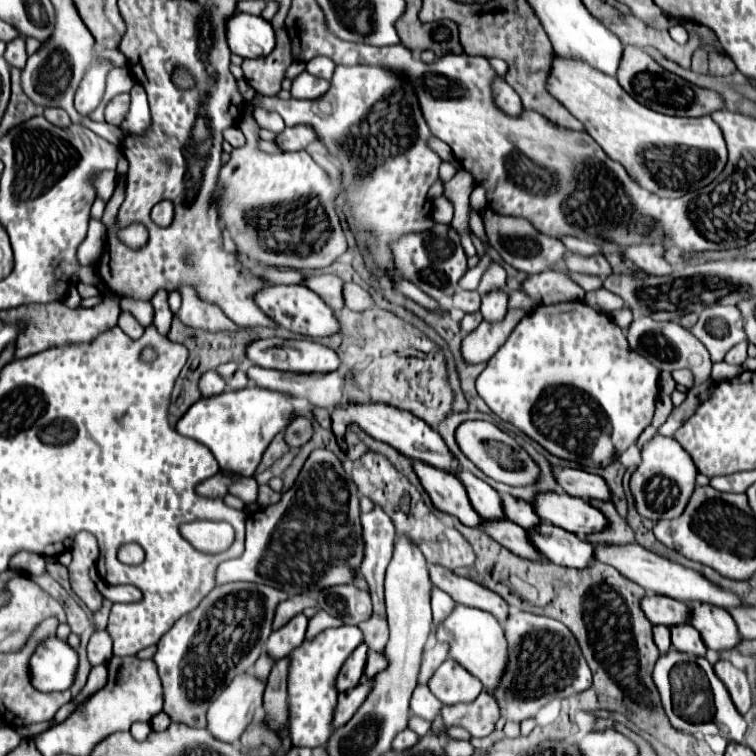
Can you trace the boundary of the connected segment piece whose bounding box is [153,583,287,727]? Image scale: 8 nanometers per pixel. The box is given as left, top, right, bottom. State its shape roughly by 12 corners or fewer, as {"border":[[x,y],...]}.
{"border":[[217,585],[157,643],[165,713],[207,727],[287,595]]}

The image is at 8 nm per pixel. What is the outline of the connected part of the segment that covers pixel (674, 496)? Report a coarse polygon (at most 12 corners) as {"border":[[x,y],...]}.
{"border":[[655,435],[629,481],[637,513],[679,517],[697,467],[673,437]]}

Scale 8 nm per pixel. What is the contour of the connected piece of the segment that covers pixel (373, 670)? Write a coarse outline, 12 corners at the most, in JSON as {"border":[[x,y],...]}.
{"border":[[375,651],[367,653],[365,677],[373,679],[383,671],[387,659]]}

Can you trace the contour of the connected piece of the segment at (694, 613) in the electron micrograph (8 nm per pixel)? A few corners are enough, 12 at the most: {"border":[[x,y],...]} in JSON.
{"border":[[699,603],[689,623],[715,651],[741,641],[735,621],[723,607]]}

